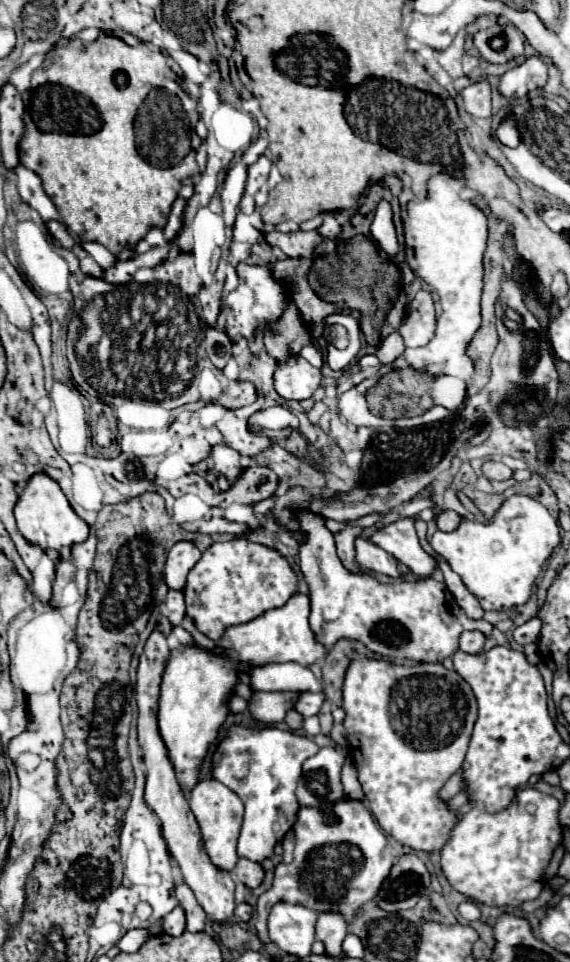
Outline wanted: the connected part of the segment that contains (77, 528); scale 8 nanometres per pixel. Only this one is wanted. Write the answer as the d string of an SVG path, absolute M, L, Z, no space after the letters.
M36 474L34 478L30 478L30 482L24 488L24 494L20 496L20 500L14 508L14 514L16 514L20 534L30 544L40 546L44 552L46 550L60 552L64 546L70 548L78 542L84 542L90 532L88 524L82 518L78 518L78 514L68 504L60 486L52 478L48 478L46 474Z

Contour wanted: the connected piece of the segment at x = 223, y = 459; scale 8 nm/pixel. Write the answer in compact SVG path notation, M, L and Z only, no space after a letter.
M218 444L212 448L212 460L214 466L220 474L224 474L228 480L238 480L242 474L242 464L240 464L240 454L226 444Z

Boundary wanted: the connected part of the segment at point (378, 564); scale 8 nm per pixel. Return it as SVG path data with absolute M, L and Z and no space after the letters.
M358 538L356 540L356 554L358 554L358 564L366 570L378 572L378 574L386 574L390 578L400 578L400 574L404 574L408 568L402 564L402 572L400 572L400 562L384 552L380 546L372 544L366 538Z

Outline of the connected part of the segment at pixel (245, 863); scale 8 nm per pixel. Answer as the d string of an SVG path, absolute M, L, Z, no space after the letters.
M240 858L236 868L232 870L232 876L236 880L240 880L244 886L248 888L256 888L260 886L260 882L264 880L264 868L258 864L258 862L252 862L252 860L246 860L246 858Z

